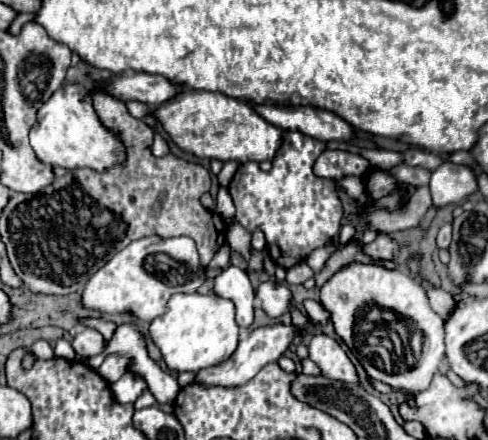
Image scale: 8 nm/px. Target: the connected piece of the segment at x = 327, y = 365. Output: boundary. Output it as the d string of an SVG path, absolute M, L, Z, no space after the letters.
M317 332L307 346L309 346L309 358L321 366L325 376L357 384L355 366L333 338L329 338L323 332Z

